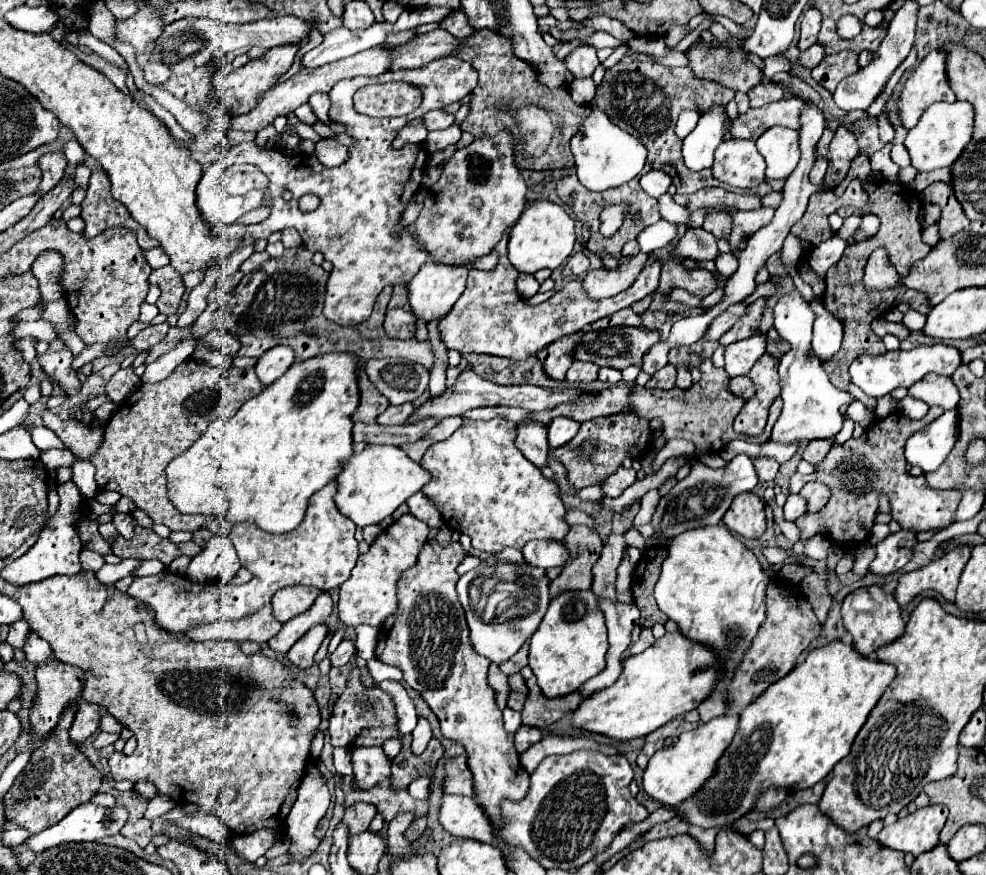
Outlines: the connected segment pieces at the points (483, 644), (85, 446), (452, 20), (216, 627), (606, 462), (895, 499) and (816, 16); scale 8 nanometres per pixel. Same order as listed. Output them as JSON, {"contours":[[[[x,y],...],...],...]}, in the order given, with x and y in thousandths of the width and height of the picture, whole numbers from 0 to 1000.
{"contours":[[[[523,626],[507,629],[505,633],[489,640],[481,651],[467,658],[465,681],[473,699],[481,743],[503,759],[519,752],[525,741],[544,722],[554,702],[558,690],[556,667],[558,663],[554,651],[535,647],[529,631]]],[[[45,469],[43,471],[43,482],[57,494],[57,498],[65,505],[65,510],[75,517],[77,521],[91,526],[91,521],[97,517],[97,512],[103,505],[103,489],[91,489],[85,487],[83,482],[75,480],[61,480],[55,471]]],[[[467,10],[459,13],[459,15],[448,23],[445,31],[467,45],[474,43],[484,37],[475,27],[475,21]]],[[[266,693],[260,702],[243,709],[229,709],[229,711],[215,711],[189,722],[193,731],[256,731],[256,734],[272,734],[276,727],[282,725],[286,713],[276,704],[276,693]]],[[[623,473],[613,478],[602,478],[588,485],[586,496],[572,510],[562,514],[562,521],[576,535],[576,549],[582,558],[609,555],[617,544],[621,544],[635,523],[653,523],[661,514],[661,491],[655,478],[645,473]]],[[[943,464],[941,473],[933,480],[925,480],[913,471],[905,471],[897,480],[888,480],[884,489],[880,489],[872,501],[864,501],[854,510],[844,510],[838,526],[828,533],[828,539],[822,544],[805,542],[800,550],[800,562],[809,565],[817,551],[830,549],[838,551],[844,562],[842,574],[828,587],[815,587],[807,594],[811,606],[811,615],[824,615],[832,606],[838,606],[838,613],[844,619],[856,619],[856,626],[862,629],[864,624],[874,622],[884,601],[890,585],[890,567],[899,562],[903,569],[905,587],[909,587],[909,597],[917,606],[925,608],[939,608],[939,606],[955,606],[968,599],[968,587],[974,574],[974,562],[970,560],[945,560],[937,544],[923,544],[917,535],[917,507],[919,503],[931,494],[941,482],[949,480],[957,469],[951,464]]],[[[822,9],[822,11],[815,14],[815,21],[813,21],[813,27],[811,27],[811,32],[813,32],[811,34],[811,46],[809,46],[809,57],[811,59],[815,59],[824,50],[828,50],[832,27],[834,27],[834,18],[828,9]]]]}

